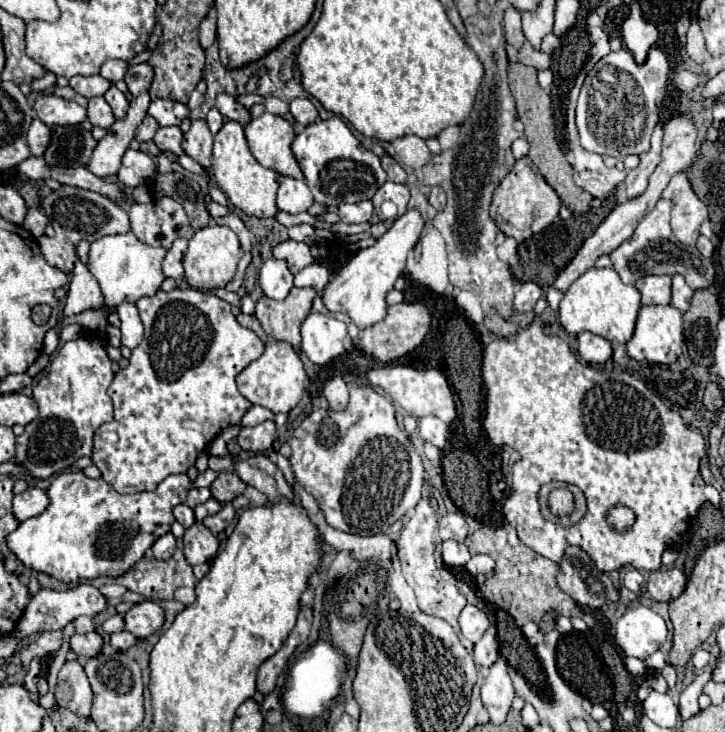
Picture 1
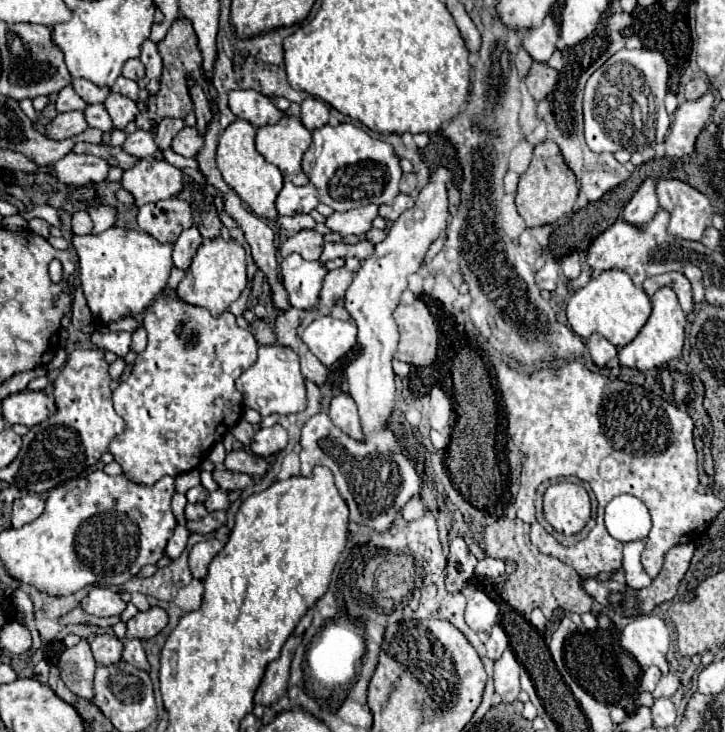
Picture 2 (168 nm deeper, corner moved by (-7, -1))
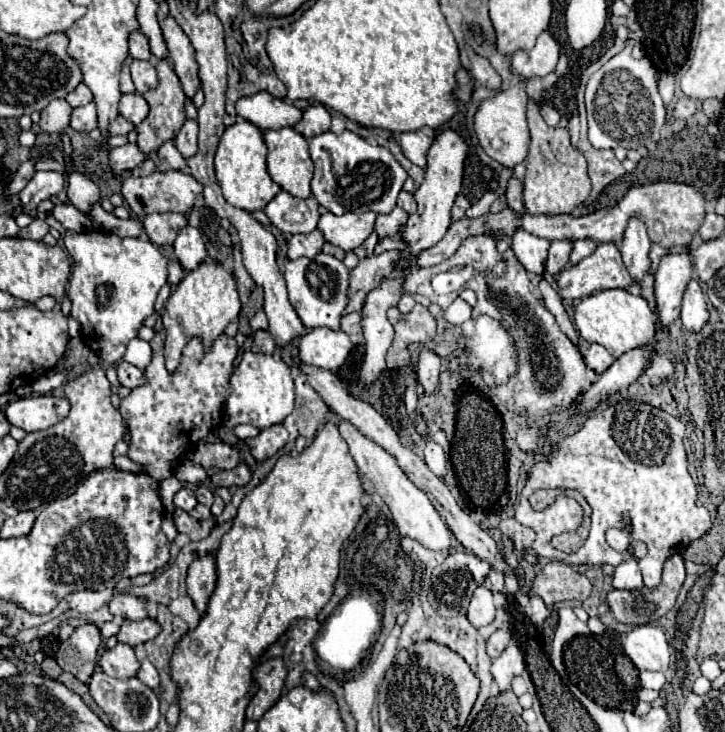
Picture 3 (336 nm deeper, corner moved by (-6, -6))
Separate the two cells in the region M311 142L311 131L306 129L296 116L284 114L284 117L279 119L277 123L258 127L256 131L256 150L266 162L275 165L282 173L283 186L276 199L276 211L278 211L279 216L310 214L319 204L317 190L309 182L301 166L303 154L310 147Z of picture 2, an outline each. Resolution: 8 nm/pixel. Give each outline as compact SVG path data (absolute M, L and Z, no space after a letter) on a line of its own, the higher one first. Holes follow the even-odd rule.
M286 114L277 123L258 127L255 136L256 150L279 169L283 182L299 186L309 182L301 161L311 142L311 131L298 117Z
M283 182L282 190L276 199L276 211L279 216L310 214L318 204L318 193L312 183L299 186Z

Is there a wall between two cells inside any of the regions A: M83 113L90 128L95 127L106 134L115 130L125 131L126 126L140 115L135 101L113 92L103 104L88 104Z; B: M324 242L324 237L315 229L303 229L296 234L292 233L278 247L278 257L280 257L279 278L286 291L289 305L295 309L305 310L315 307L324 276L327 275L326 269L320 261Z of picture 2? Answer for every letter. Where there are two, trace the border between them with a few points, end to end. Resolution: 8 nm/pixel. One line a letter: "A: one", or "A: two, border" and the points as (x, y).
A: two, border (103, 103), (110, 120), (110, 131)
B: two, border (280, 259), (295, 252), (306, 260), (319, 260)

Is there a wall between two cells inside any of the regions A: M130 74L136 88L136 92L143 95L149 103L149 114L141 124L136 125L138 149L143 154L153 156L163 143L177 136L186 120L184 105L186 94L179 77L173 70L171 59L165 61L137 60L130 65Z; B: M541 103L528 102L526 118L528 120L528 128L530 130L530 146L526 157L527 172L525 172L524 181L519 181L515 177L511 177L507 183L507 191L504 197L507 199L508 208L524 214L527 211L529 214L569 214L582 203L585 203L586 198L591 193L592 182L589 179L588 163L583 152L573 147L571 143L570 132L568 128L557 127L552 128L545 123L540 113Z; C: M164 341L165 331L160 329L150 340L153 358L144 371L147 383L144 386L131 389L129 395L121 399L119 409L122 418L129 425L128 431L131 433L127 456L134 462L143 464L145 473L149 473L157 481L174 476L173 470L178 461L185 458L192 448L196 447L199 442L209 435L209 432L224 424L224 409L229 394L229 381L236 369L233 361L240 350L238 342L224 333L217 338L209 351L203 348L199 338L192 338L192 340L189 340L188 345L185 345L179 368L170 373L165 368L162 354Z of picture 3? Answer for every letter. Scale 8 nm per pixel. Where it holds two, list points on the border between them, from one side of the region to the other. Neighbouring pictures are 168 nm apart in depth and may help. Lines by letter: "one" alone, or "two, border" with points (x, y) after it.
A: two, border (155, 61), (157, 85), (149, 89), (144, 95)
B: two, border (522, 181), (522, 203), (525, 210)
C: one

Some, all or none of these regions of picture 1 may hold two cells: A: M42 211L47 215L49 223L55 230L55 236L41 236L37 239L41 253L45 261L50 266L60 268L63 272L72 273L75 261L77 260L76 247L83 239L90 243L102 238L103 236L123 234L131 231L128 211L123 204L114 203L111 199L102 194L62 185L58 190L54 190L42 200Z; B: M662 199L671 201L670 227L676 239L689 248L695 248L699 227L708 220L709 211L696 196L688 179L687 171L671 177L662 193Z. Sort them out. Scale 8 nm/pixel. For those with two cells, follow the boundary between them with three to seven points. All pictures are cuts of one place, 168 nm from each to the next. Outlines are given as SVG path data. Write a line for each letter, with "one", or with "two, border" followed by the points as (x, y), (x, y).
A: one
B: one

